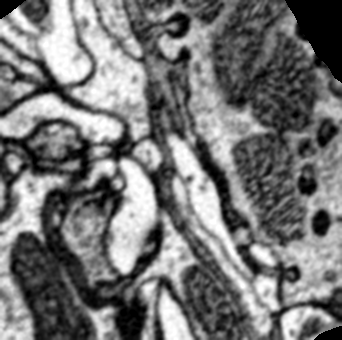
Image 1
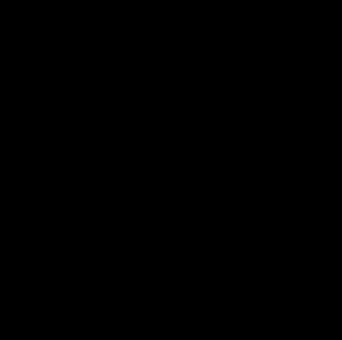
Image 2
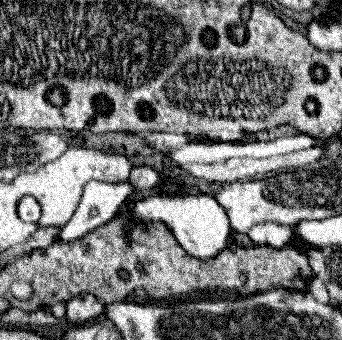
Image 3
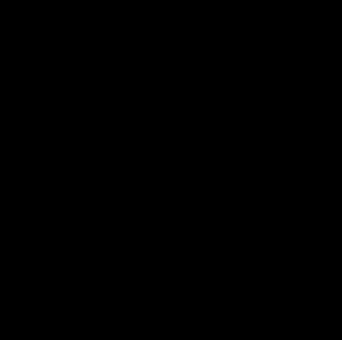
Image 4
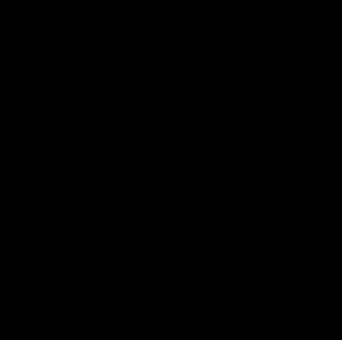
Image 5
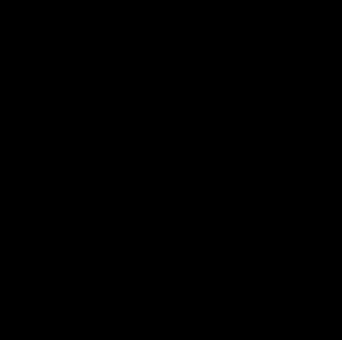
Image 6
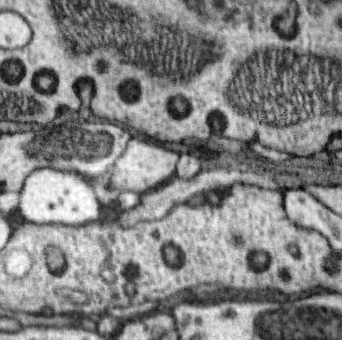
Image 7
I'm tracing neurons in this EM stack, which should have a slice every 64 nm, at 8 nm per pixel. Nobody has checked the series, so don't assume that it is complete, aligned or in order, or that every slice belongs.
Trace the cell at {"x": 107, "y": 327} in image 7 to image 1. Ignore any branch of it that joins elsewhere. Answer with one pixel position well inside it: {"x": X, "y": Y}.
{"x": 12, "y": 165}

